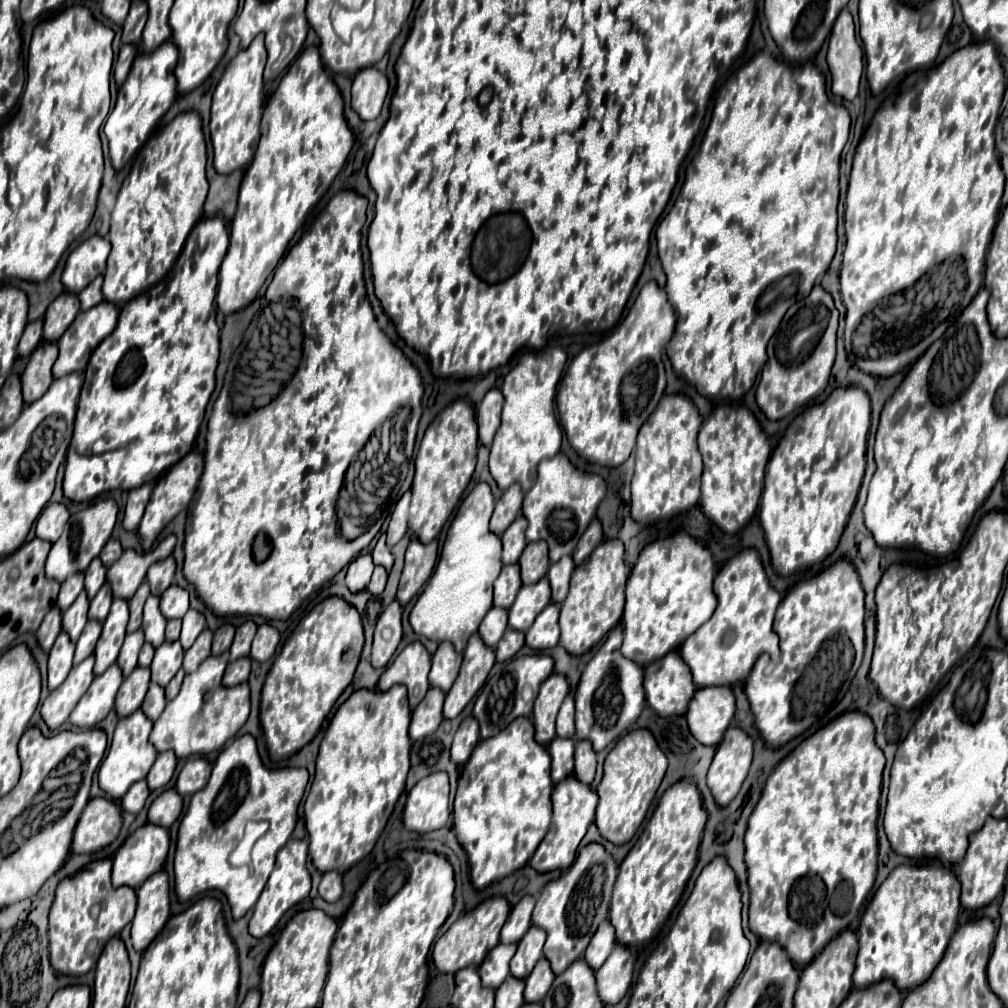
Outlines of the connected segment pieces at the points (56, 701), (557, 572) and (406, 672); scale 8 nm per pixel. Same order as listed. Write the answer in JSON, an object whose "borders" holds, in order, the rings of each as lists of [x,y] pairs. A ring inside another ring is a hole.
{"borders":[[[[88,656],[78,666],[74,666],[68,678],[56,690],[52,690],[48,698],[42,702],[40,714],[50,728],[58,728],[68,720],[70,712],[74,710],[74,706],[94,680],[92,666],[94,666],[94,656]]],[[[562,556],[558,562],[554,562],[550,566],[548,580],[550,580],[550,586],[552,586],[552,602],[562,602],[566,598],[572,570],[574,570],[572,556]]],[[[412,642],[382,672],[378,688],[388,690],[394,684],[404,684],[408,688],[410,706],[416,708],[416,704],[424,698],[426,690],[430,688],[428,672],[430,672],[428,650],[422,646],[422,642]]]]}

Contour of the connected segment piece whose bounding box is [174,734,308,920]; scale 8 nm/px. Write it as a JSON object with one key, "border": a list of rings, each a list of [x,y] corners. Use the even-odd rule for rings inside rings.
{"border":[[[242,734],[234,742],[230,742],[216,758],[206,788],[192,794],[188,810],[182,816],[178,828],[178,842],[174,854],[178,900],[188,902],[204,890],[222,890],[230,900],[232,916],[236,920],[242,918],[256,904],[274,868],[276,852],[288,842],[296,826],[296,810],[306,784],[306,768],[268,770],[258,756],[254,736]],[[248,820],[268,820],[270,828],[252,848],[252,870],[236,870],[228,864],[228,854],[242,838]]]}

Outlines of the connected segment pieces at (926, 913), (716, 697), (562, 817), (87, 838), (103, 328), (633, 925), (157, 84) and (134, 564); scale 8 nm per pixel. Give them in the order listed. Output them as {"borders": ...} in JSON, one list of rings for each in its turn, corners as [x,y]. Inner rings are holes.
{"borders":[[[[896,866],[890,876],[880,884],[870,904],[864,910],[862,922],[858,926],[858,958],[854,970],[854,988],[866,988],[872,982],[880,982],[884,978],[894,980],[900,990],[910,990],[916,984],[922,984],[936,964],[940,962],[952,932],[956,930],[960,914],[960,882],[954,872],[946,866]]],[[[728,686],[698,688],[686,712],[688,728],[702,744],[716,746],[732,722],[734,710],[734,694]]],[[[576,776],[564,778],[560,784],[554,786],[552,792],[552,804],[554,804],[554,816],[552,816],[552,826],[540,846],[536,848],[530,866],[538,872],[550,872],[556,868],[568,868],[576,856],[576,848],[580,840],[586,834],[586,828],[594,822],[594,810],[598,806],[598,794],[584,782],[576,780]]],[[[92,798],[74,830],[72,840],[72,852],[74,854],[92,854],[108,846],[112,840],[116,840],[122,826],[120,808],[114,804],[114,800],[108,798]]],[[[106,300],[90,310],[84,310],[68,326],[68,330],[58,340],[60,356],[54,362],[54,378],[66,376],[68,372],[82,372],[90,360],[92,350],[116,328],[118,306]]],[[[682,778],[672,784],[660,798],[638,842],[620,864],[610,904],[610,922],[616,928],[616,940],[624,946],[636,946],[652,940],[672,908],[678,904],[684,886],[696,866],[698,846],[706,824],[696,784]]],[[[170,40],[160,44],[156,52],[136,56],[126,82],[118,90],[116,106],[108,114],[108,120],[104,124],[104,134],[108,138],[108,148],[110,148],[110,160],[116,170],[120,170],[128,160],[132,160],[132,156],[138,152],[138,148],[146,142],[150,132],[156,128],[158,120],[164,116],[164,112],[174,102],[176,62],[178,62],[178,48]]],[[[168,534],[164,540],[160,540],[160,544],[156,544],[152,550],[144,554],[138,554],[134,548],[126,548],[122,556],[108,568],[108,574],[106,574],[112,586],[114,598],[126,598],[126,600],[132,598],[136,588],[144,580],[148,566],[170,556],[174,550],[174,544],[176,544],[176,536]]]]}

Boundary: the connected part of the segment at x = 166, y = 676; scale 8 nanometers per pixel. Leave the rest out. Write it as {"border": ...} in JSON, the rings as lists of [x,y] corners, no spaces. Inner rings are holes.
{"border":[[[178,640],[176,642],[164,642],[162,646],[158,646],[154,660],[150,664],[152,682],[166,686],[172,680],[172,676],[180,670],[182,656],[184,656],[184,648]]]}

